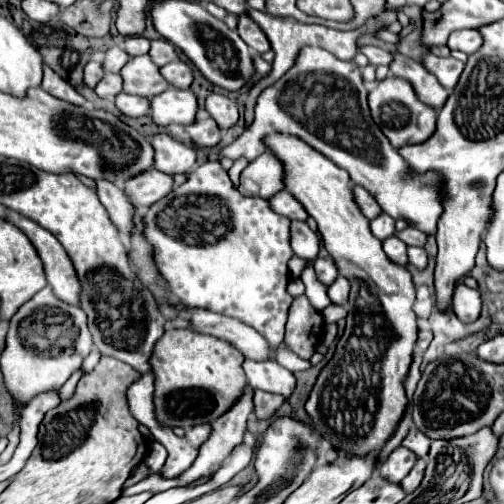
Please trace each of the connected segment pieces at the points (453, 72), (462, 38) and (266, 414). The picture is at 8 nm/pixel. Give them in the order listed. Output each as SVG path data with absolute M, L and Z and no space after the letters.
M425 54L423 56L423 66L437 76L437 80L447 88L447 90L453 90L453 86L457 84L457 78L461 76L461 70L465 68L463 62L455 60L455 58L439 58L435 54Z
M457 30L449 36L449 42L447 42L447 46L451 50L461 50L465 54L477 52L481 48L481 44L483 44L483 38L477 30Z
M255 390L253 392L253 404L255 404L255 416L259 420L269 420L275 416L275 412L281 408L281 404L285 402L285 398L281 398L279 394L269 394L263 390Z

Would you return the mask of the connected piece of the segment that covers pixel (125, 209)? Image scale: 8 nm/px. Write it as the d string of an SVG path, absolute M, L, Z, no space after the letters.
M95 180L95 186L97 186L97 196L101 204L107 208L109 218L117 226L119 234L121 236L131 234L133 232L133 206L125 198L123 190L109 180Z

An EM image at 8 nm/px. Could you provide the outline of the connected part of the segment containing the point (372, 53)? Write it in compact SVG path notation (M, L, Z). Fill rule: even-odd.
M359 46L359 50L369 58L369 62L373 66L379 66L379 64L387 66L391 62L391 54L385 52L385 50L381 50L381 48L377 48L377 46Z

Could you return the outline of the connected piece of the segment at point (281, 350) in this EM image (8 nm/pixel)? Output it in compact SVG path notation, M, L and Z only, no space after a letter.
M285 342L277 348L277 356L275 356L275 360L277 360L281 366L285 366L287 370L291 370L291 372L307 370L307 368L311 366L307 360L299 358L295 352L291 352L291 350L287 348L287 344L285 344Z

